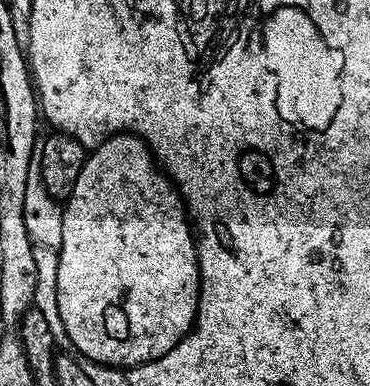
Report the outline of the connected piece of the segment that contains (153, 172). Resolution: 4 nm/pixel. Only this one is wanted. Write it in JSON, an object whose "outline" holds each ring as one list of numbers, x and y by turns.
{"outline":[[121,133,111,135,95,148,85,158,82,173,78,173,78,182,74,184,70,197,63,204,63,209,62,245,57,267,57,299,58,311,61,313,62,325,68,335,69,344,72,347,76,346,75,350,89,363,103,363,106,367,121,369,136,367,140,363,149,363,170,353,170,349,174,349,174,345,184,340,185,335,192,330,192,325,196,322,196,310,200,300,200,262,196,256,196,241,192,224,180,192,171,178,154,162,152,151,143,139,139,139,137,135]]}

